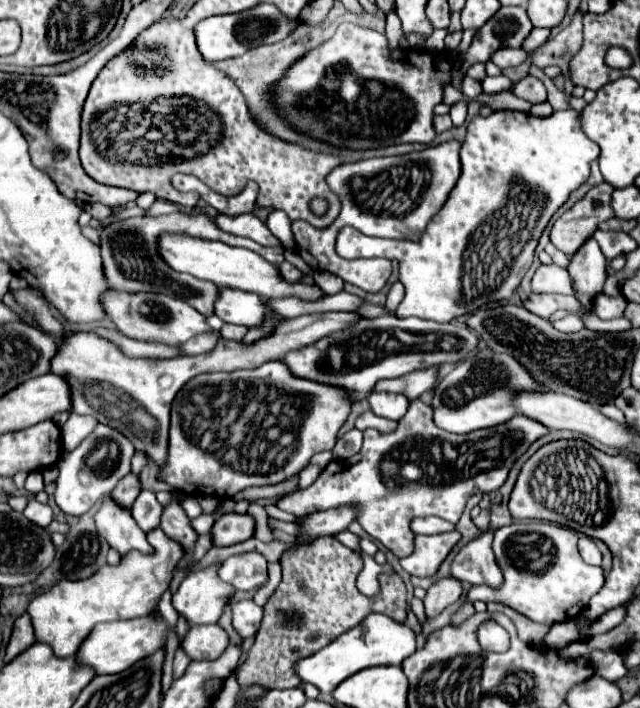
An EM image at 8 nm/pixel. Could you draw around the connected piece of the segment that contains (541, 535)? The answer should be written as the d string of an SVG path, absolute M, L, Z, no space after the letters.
M521 521L521 523L511 523L507 527L501 527L495 531L493 551L495 551L497 565L503 573L503 585L497 589L487 587L487 585L473 585L467 594L465 603L451 615L449 625L457 627L457 625L463 625L469 617L473 617L475 601L485 601L485 603L497 601L497 603L503 603L503 605L519 611L521 615L525 615L537 623L555 625L555 623L569 621L573 617L577 617L587 607L591 595L595 595L603 587L603 569L587 565L577 551L577 533L573 529L561 527L557 523Z

